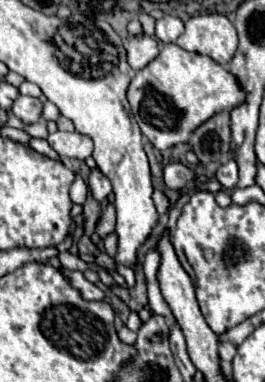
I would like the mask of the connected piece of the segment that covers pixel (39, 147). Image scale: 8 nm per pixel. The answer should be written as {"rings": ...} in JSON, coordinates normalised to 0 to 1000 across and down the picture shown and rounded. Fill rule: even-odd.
{"rings":[[[128,361],[106,382],[113,382],[113,387],[128,387],[136,398],[151,398],[151,403],[166,403],[166,408],[196,414],[196,419],[226,419],[219,398],[211,398],[211,393],[196,393],[196,387],[189,387],[189,377],[181,377],[174,366],[143,366],[143,361]]]}

